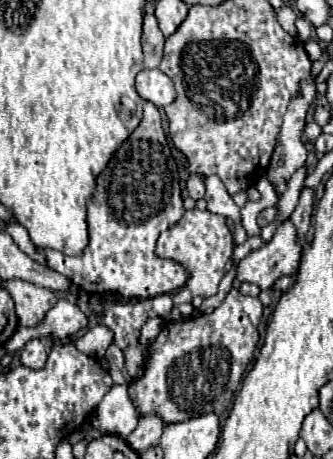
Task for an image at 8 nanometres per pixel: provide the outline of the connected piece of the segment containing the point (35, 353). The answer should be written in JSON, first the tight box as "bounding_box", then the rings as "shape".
{"bounding_box":[26,340,48,370],"shape":[[[30,340],[26,344],[26,366],[28,368],[34,368],[34,370],[40,370],[44,368],[46,364],[46,358],[48,358],[48,352],[44,348],[44,344],[40,340]]]}

